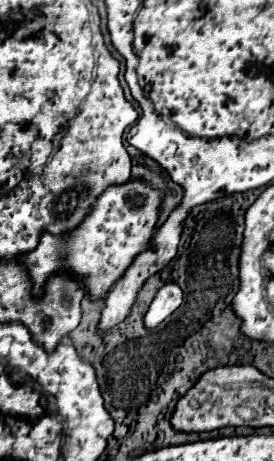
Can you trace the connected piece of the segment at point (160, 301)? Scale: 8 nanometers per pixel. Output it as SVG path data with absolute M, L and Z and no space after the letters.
M166 284L160 288L156 298L152 300L146 316L144 316L144 326L146 328L156 328L164 318L168 318L178 306L182 304L182 290L178 284Z

